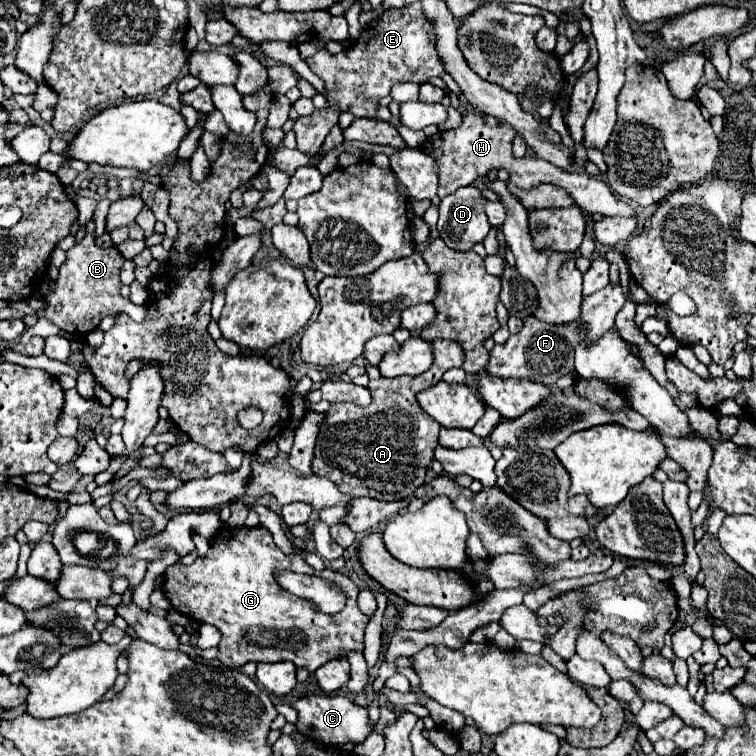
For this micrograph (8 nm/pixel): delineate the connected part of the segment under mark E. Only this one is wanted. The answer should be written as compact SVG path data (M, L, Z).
M411 3L401 9L383 9L379 23L361 31L353 47L331 55L321 49L307 59L309 69L325 81L325 109L315 109L307 117L299 117L293 125L297 137L297 147L305 153L315 155L329 131L339 123L343 111L355 117L375 117L379 109L379 99L387 97L397 83L415 81L425 83L431 77L441 77L445 73L443 59L437 51L437 37L433 23L425 17L421 3Z

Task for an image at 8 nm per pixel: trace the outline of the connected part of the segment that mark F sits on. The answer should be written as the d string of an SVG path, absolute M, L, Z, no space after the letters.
M607 285L605 289L583 297L581 303L581 317L579 321L571 323L545 323L537 317L525 317L523 329L517 335L511 335L505 343L495 345L489 357L485 371L491 377L515 377L515 379L531 379L541 385L553 387L561 375L569 375L575 371L573 353L575 349L585 343L587 347L599 341L609 329L613 329L615 315L625 305L625 297L619 285Z

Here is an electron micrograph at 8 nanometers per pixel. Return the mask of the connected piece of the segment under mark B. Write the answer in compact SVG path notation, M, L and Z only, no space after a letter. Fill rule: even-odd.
M95 223L87 225L87 233L81 239L81 243L73 245L67 251L67 261L59 269L59 277L55 283L55 289L43 297L45 307L37 311L37 315L25 315L23 323L27 327L33 327L39 317L47 317L53 325L57 325L61 331L69 335L87 335L89 331L97 329L101 319L115 313L125 313L136 322L141 322L147 315L146 306L138 306L129 299L121 297L121 279L119 271L123 267L125 259L117 251L117 247L103 249L95 243Z

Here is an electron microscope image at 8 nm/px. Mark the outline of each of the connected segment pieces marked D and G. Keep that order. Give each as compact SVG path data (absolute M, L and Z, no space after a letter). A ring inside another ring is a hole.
M467 185L441 199L439 205L439 237L459 251L469 251L475 243L483 241L491 229L485 205L489 201L481 195L479 187Z
M225 525L203 557L197 557L191 565L175 563L167 567L163 593L175 611L199 623L215 625L223 633L217 659L233 669L243 667L249 661L291 661L295 667L315 673L331 659L347 657L353 651L363 653L365 649L363 631L369 617L357 607L357 585L351 577L333 569L315 571L307 565L299 547L295 547L291 555L285 555L263 525L253 529ZM281 571L311 573L335 581L349 597L345 609L337 615L325 615L313 601L287 593L277 583L277 573Z

